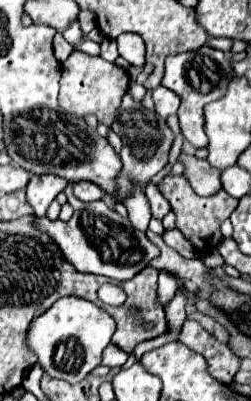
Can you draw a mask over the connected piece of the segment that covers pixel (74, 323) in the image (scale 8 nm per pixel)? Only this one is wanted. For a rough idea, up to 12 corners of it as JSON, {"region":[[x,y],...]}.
{"region":[[67,296],[33,320],[29,346],[75,384],[101,364],[115,320]]}

